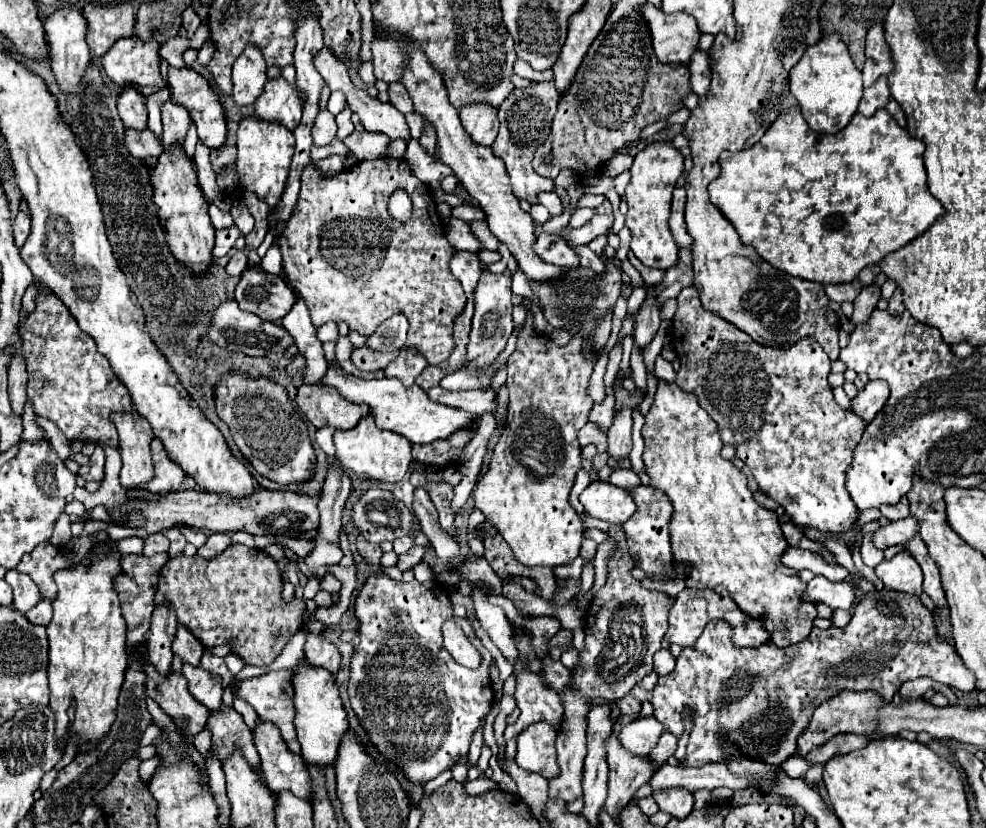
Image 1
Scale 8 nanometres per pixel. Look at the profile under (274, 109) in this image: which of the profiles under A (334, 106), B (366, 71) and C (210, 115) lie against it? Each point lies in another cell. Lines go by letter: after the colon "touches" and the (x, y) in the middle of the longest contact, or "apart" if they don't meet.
A: apart
B: apart
C: apart

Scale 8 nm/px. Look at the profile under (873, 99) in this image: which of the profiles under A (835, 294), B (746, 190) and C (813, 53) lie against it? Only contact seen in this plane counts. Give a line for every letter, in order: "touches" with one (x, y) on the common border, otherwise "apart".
A: apart
B: touches (872, 114)
C: touches (860, 100)

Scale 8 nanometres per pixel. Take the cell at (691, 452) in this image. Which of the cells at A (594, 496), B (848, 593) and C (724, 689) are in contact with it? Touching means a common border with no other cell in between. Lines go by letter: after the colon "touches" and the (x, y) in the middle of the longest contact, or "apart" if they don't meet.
A: apart
B: touches (803, 596)
C: touches (804, 638)

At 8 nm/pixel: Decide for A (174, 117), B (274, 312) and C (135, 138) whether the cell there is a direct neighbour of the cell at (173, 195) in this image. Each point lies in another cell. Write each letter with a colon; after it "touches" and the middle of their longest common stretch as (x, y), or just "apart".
A: touches (174, 145)
B: apart
C: touches (159, 157)

